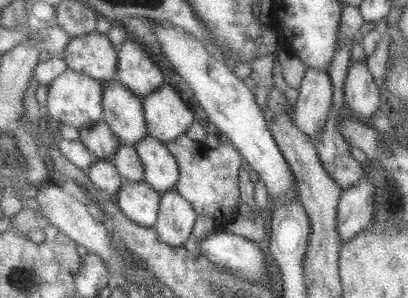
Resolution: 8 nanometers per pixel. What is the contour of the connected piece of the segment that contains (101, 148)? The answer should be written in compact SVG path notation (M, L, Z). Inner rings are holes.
M100 120L90 129L83 129L81 140L92 153L105 160L112 160L122 143L106 120Z

